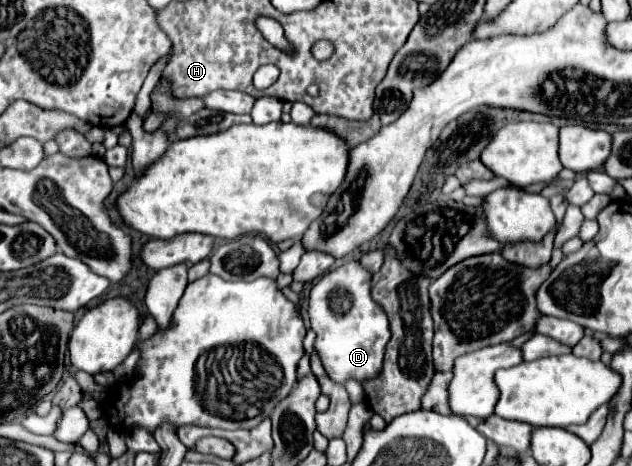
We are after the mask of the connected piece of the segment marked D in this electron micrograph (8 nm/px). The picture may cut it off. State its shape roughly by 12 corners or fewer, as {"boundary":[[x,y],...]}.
{"boundary":[[359,261],[311,289],[331,381],[375,379],[389,319]]}

